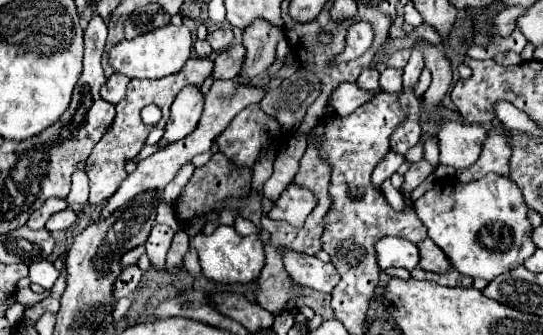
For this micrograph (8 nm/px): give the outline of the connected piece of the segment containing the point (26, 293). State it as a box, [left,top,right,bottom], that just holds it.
[17,287,49,306]

